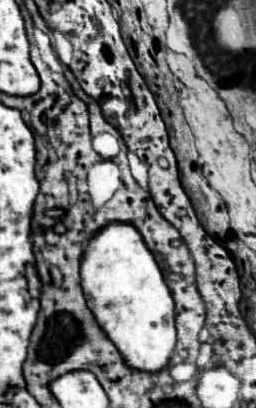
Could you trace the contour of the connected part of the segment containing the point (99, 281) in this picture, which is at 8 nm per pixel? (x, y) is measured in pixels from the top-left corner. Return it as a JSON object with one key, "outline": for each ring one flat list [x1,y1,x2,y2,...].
{"outline":[[113,222,89,240,81,260,81,286,97,324,123,354,129,368,157,374,169,366,177,342,175,304,153,254,135,226]]}

